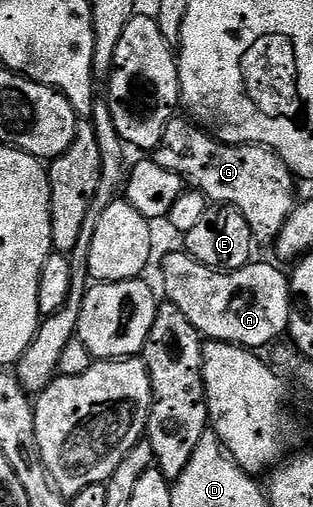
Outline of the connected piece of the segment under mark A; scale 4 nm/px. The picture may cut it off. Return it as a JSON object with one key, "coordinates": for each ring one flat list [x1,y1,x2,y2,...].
{"coordinates":[[188,251,169,253,161,261,161,281,165,284,168,304,179,307,183,315,195,326,202,338,211,341,226,341,240,345,250,351,261,351,264,345,272,343,276,337,284,338,289,328,291,294,289,277,281,274,273,265,250,263,241,269,222,271,199,263]]}

